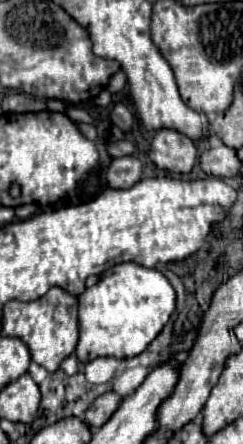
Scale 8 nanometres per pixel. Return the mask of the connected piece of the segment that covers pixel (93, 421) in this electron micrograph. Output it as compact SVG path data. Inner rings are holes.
M106 392L106 394L98 396L94 400L94 404L86 410L84 422L92 428L100 428L118 410L120 402L122 402L122 396L118 396L116 392Z

